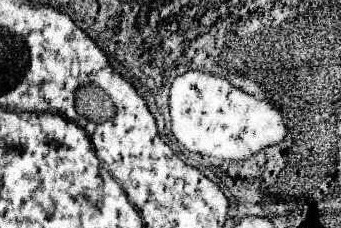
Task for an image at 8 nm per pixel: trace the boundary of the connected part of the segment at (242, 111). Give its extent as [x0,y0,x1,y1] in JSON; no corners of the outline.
[169,71,285,161]

